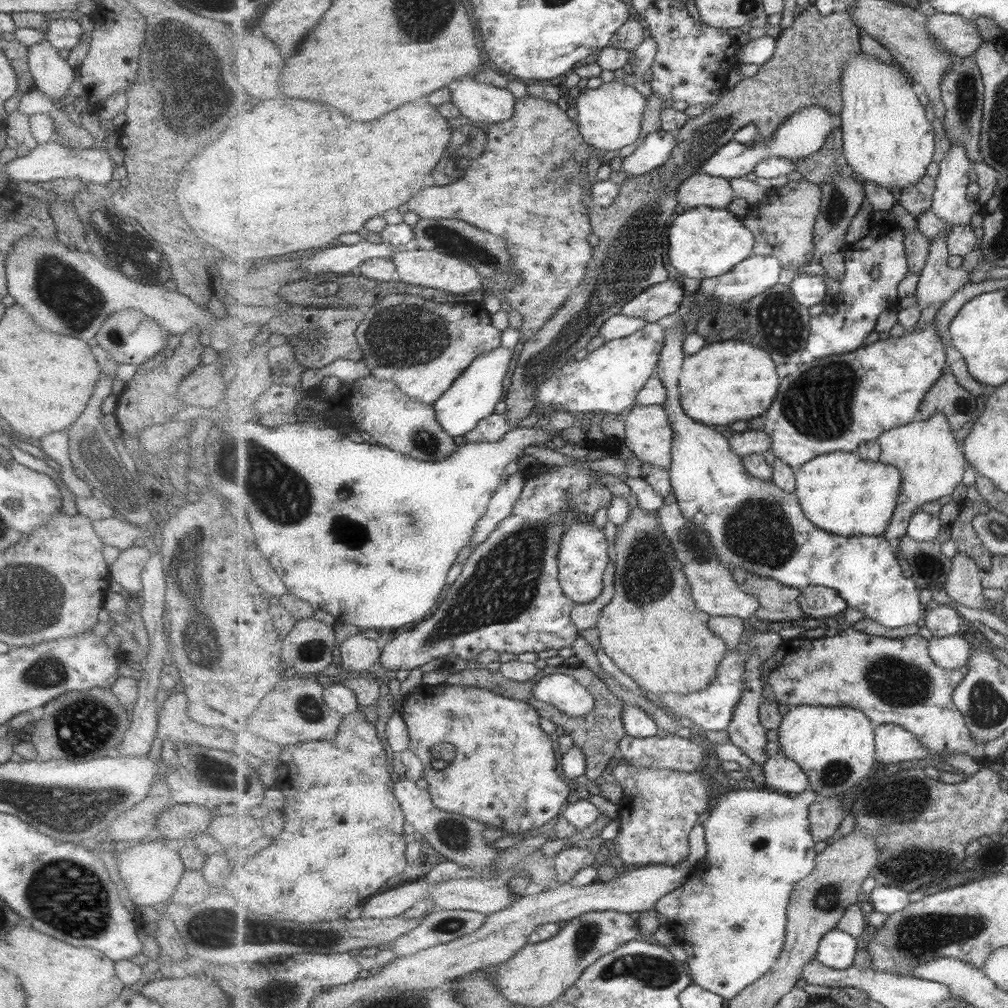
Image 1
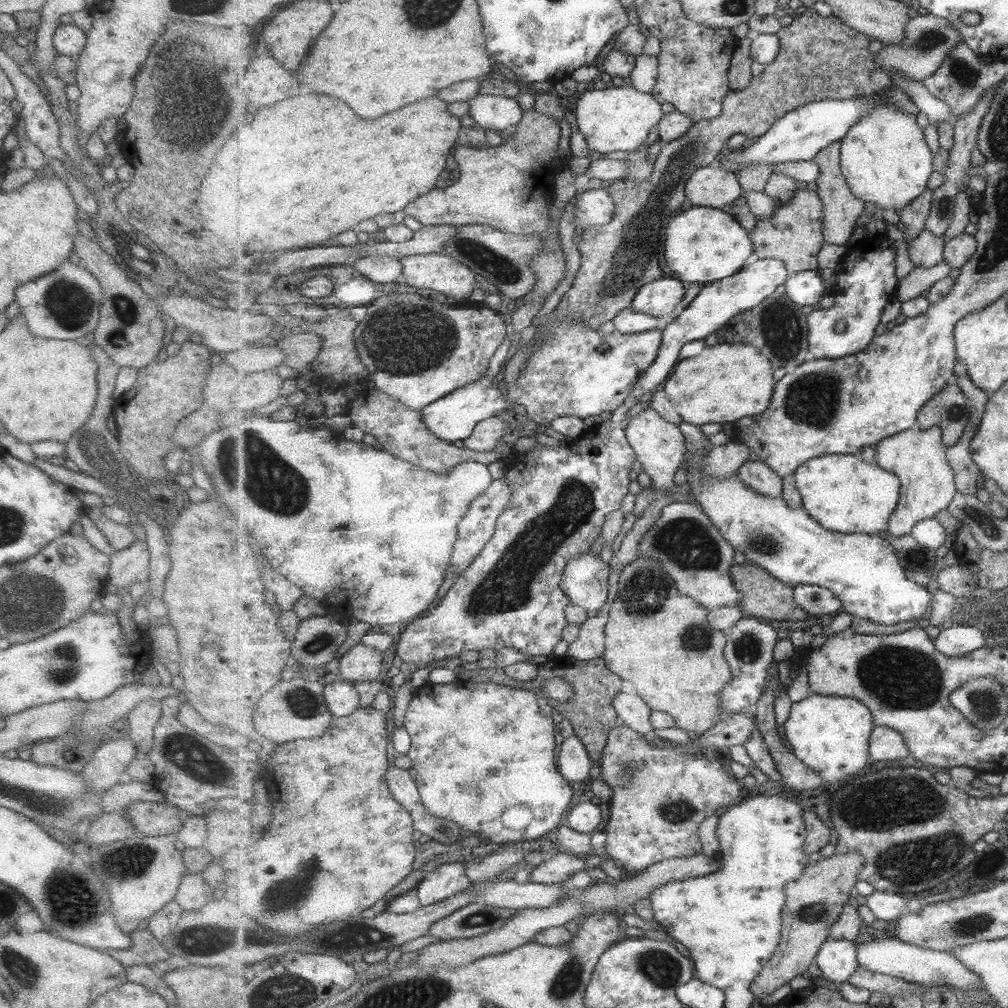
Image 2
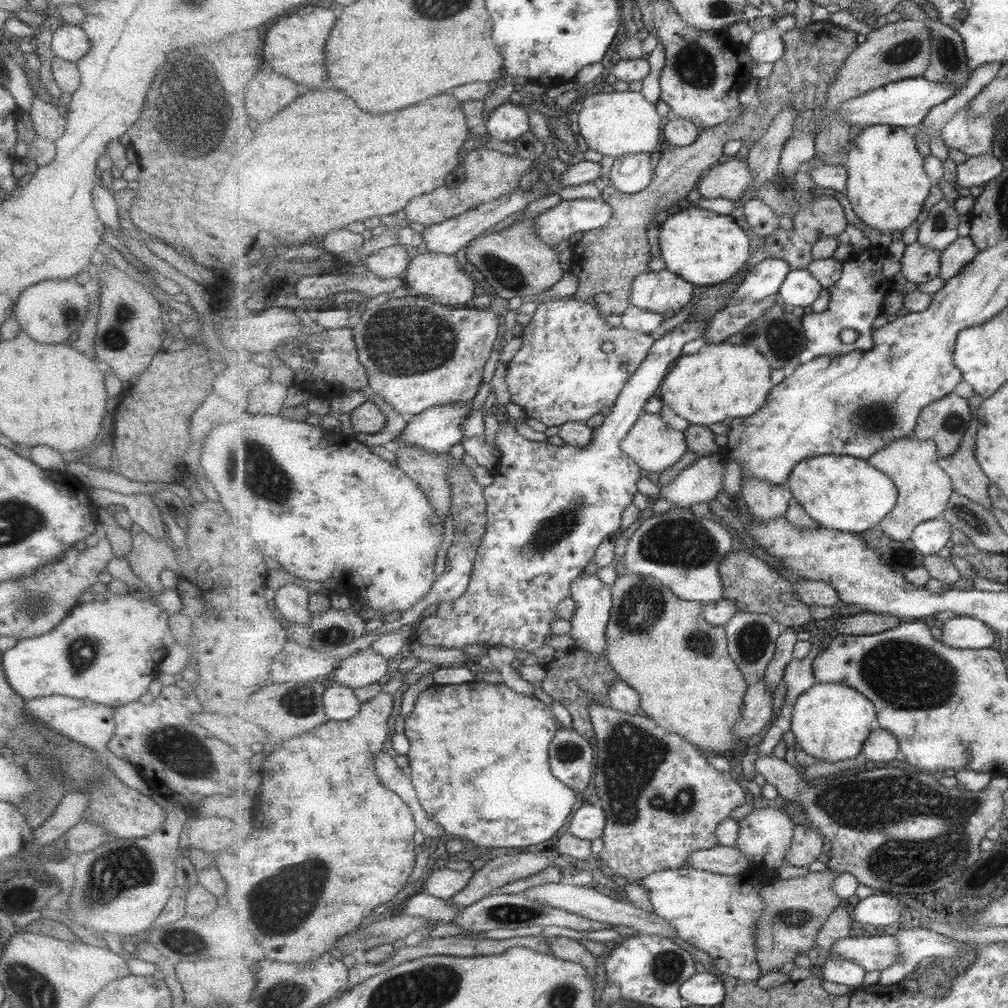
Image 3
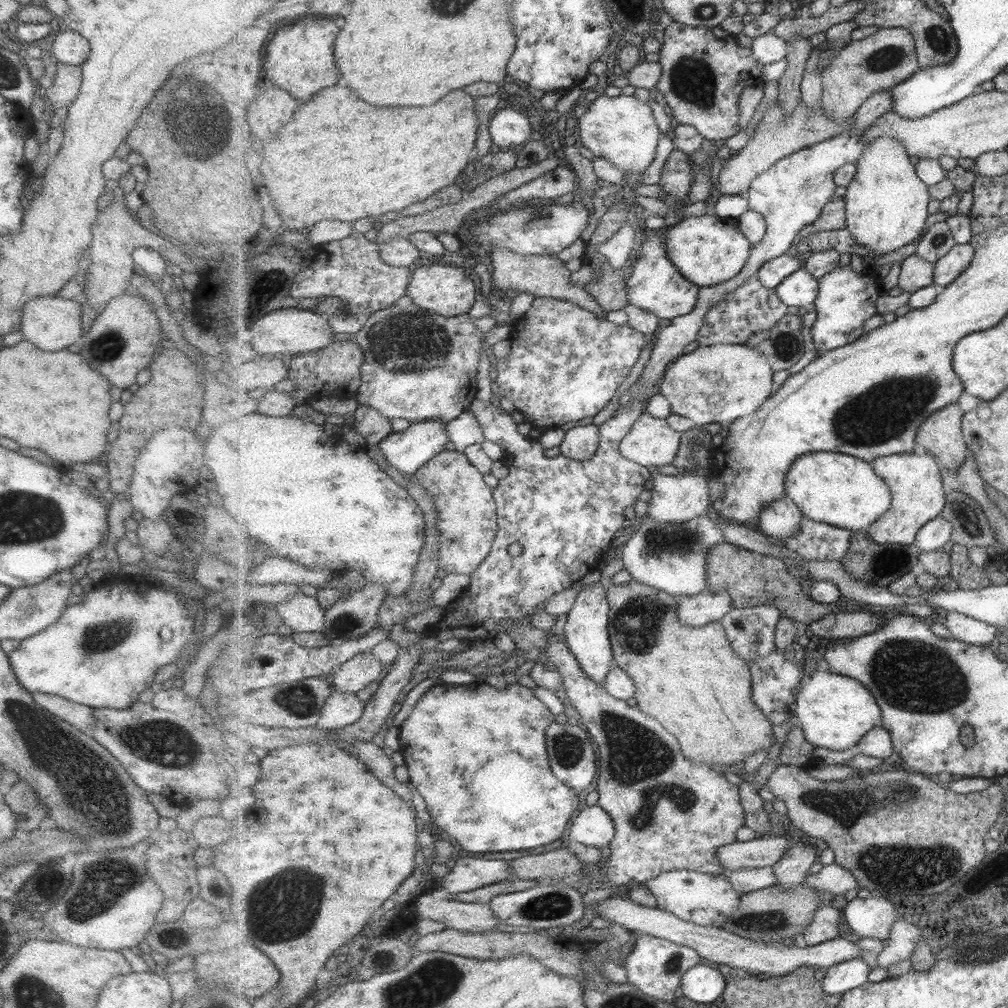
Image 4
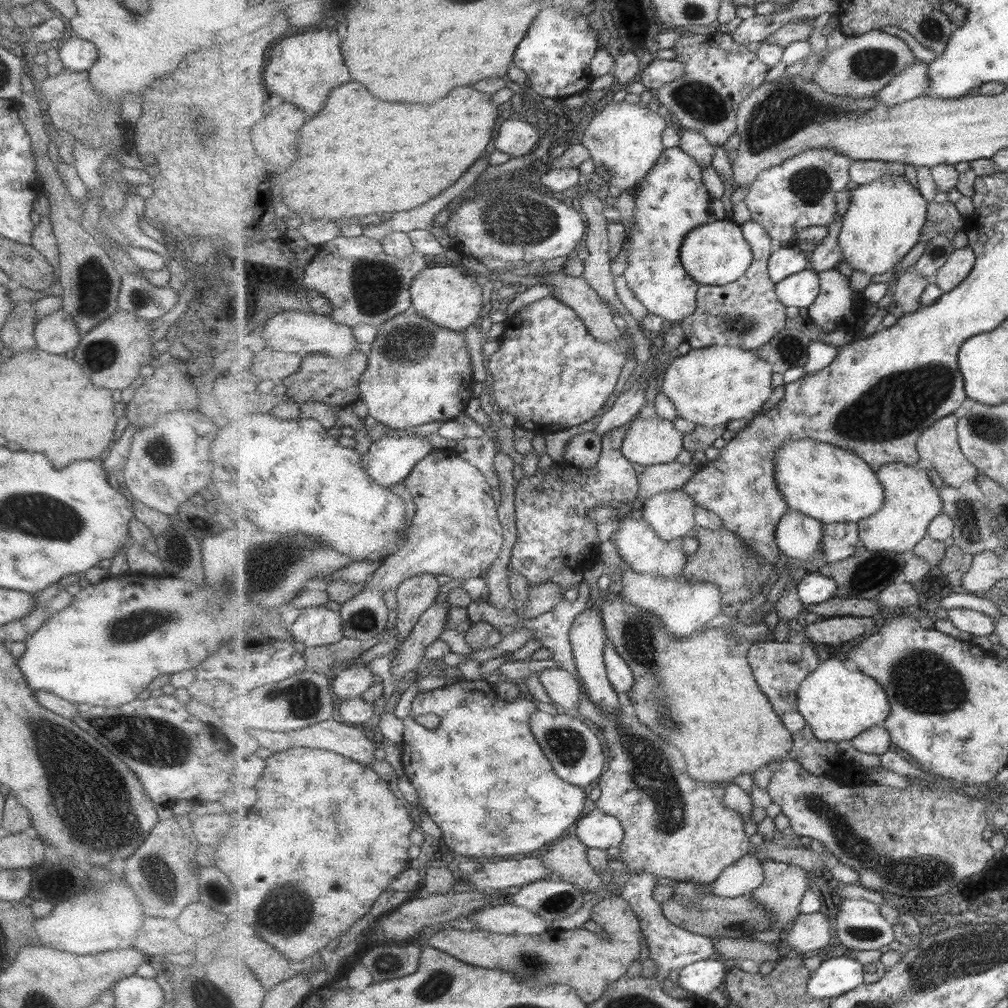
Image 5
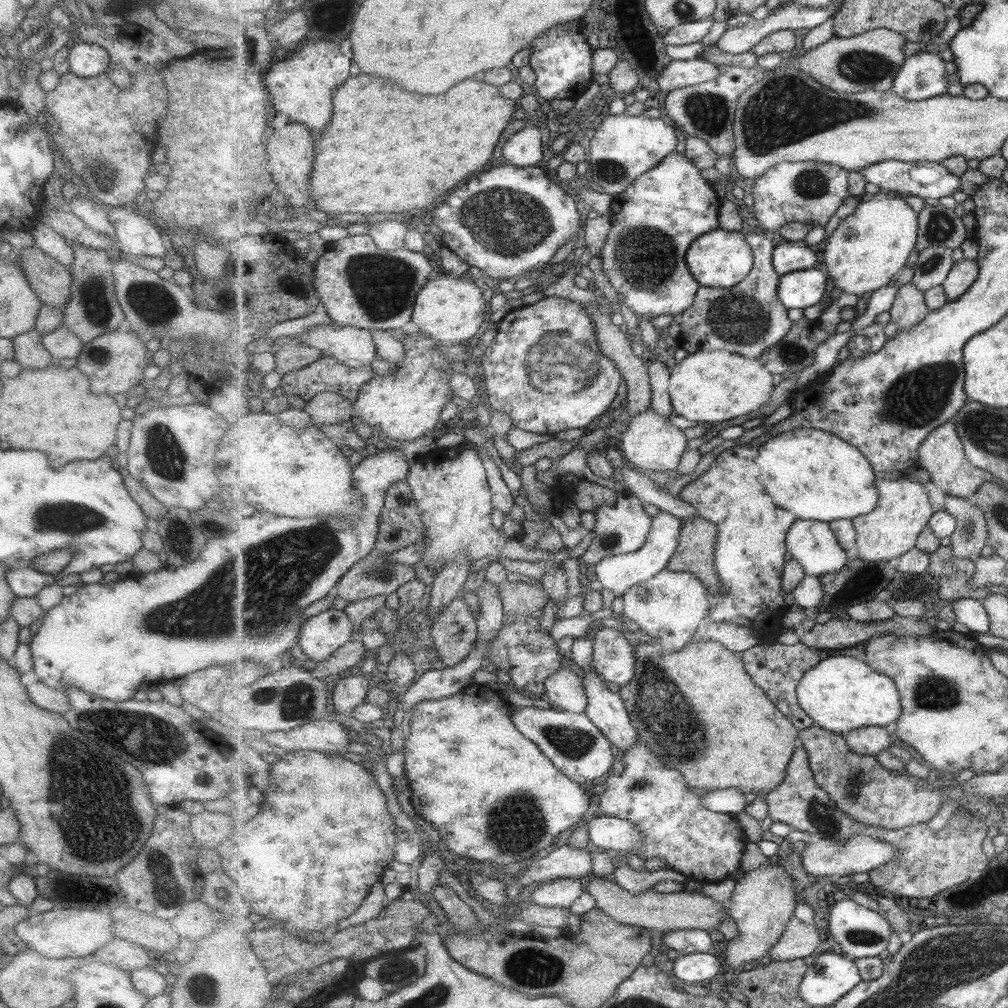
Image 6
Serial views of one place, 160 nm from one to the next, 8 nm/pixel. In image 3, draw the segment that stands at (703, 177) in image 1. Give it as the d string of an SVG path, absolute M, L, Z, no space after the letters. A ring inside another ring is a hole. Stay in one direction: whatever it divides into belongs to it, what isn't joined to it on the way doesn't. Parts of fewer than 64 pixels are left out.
M730 158L726 163L714 167L699 182L694 190L702 199L725 198L739 201L755 178L755 173L749 169L749 162Z

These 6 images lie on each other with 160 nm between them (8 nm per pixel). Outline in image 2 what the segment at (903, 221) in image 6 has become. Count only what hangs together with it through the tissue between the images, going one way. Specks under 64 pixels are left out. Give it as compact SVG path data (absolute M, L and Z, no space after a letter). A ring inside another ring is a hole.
M885 93L869 96L874 103L842 141L842 172L859 200L873 203L880 210L893 209L899 213L928 189L935 155L925 140L923 128L917 124L917 115L894 107Z

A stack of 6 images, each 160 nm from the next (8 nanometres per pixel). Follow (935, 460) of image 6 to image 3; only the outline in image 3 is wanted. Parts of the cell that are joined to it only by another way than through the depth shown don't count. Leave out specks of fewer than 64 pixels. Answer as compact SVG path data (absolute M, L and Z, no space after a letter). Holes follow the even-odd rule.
M951 393L922 410L917 428L910 437L915 440L933 439L942 458L948 457L959 450L973 419L969 399Z

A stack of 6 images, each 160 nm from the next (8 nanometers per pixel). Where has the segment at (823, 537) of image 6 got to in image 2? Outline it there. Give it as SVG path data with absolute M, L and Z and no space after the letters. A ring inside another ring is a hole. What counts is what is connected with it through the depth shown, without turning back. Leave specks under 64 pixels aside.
M747 461L738 470L742 481L768 497L782 497L784 478L763 461Z

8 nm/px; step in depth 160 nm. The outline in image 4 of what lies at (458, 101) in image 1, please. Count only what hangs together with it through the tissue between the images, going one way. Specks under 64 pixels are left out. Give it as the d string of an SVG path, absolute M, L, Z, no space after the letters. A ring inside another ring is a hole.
M505 108L490 122L490 133L494 144L501 150L517 150L531 137L531 120L515 108Z

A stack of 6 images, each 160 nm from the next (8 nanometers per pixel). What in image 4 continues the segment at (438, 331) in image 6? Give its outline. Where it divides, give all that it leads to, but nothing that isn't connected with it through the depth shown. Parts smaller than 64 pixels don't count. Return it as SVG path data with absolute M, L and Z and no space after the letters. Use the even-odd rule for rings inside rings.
M427 263L412 273L408 295L415 304L431 312L446 316L459 316L469 313L475 304L475 289L478 282L467 267Z

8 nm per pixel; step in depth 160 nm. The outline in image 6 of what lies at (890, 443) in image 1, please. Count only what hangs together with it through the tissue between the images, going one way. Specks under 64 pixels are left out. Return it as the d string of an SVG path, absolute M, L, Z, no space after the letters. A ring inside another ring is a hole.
M877 477L876 484L880 492L878 507L870 514L852 519L858 532L855 553L867 562L885 562L891 558L902 557L916 547L919 537L924 529L930 524L931 517L936 513L935 508L929 501L927 488L920 480L900 477L898 479Z

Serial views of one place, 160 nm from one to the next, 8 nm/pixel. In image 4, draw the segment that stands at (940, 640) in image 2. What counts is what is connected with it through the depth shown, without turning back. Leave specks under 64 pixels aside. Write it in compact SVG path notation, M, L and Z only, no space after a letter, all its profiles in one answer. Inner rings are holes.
M960 612L948 613L945 623L954 639L973 646L991 645L1000 634L1000 629L977 621Z

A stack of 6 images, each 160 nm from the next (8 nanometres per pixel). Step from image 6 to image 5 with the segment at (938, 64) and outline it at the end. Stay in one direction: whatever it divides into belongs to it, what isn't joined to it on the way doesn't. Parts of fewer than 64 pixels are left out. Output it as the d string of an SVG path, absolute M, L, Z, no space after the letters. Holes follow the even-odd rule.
M916 60L915 64L905 68L886 87L883 87L876 98L884 102L886 106L895 106L923 95L929 95L929 73L928 64L925 61Z

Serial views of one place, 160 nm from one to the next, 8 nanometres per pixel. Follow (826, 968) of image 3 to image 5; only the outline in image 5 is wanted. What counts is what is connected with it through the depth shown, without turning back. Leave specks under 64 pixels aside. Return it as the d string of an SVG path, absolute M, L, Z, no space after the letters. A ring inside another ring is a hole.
M849 955L831 957L812 973L809 992L818 999L833 999L864 983L864 964Z

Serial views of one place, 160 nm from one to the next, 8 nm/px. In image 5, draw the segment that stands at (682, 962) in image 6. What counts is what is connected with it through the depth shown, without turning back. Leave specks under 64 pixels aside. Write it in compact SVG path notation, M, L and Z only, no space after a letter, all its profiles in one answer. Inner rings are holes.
M710 958L683 968L679 973L679 985L690 996L706 997L723 984L727 975L723 962Z

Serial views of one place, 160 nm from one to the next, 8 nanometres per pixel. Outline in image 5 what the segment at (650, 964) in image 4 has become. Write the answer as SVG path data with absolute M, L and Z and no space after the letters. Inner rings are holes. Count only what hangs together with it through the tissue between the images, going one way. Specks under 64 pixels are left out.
M632 874L623 888L620 888L620 893L641 921L642 933L650 951L649 958L656 965L656 973L653 977L662 983L675 970L681 971L690 964L713 958L716 950L711 937L689 932L686 928L673 924L663 916L662 904L654 897L658 879L658 876L654 874Z

